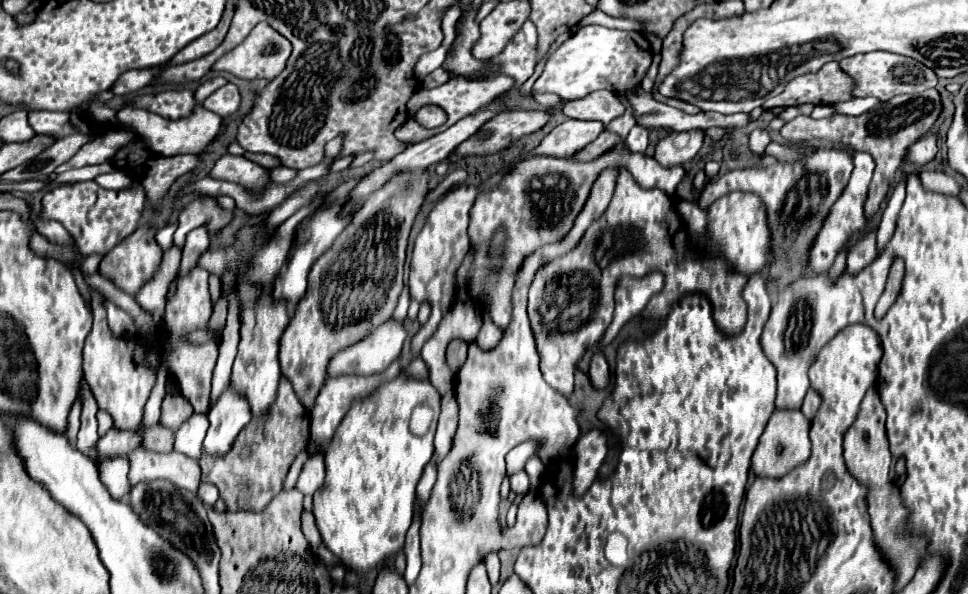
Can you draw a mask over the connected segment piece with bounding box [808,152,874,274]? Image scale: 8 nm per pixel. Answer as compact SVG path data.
M854 152L854 172L850 176L850 182L844 188L842 196L836 200L836 204L830 208L830 212L828 212L820 232L816 234L816 244L812 244L812 252L808 252L808 268L812 272L820 274L820 272L830 270L836 254L848 242L848 238L854 232L864 228L864 224L866 224L866 218L864 218L864 200L866 200L866 194L868 194L868 184L872 180L872 172L874 172L872 156L866 154L866 152Z

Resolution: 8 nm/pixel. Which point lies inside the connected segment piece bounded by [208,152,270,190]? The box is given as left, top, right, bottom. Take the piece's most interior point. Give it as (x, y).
(234, 168)

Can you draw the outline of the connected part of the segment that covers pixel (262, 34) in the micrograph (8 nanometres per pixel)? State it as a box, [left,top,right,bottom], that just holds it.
[212,22,292,78]

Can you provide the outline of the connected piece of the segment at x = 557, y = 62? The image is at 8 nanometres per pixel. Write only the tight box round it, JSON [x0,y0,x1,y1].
[532,26,652,138]

